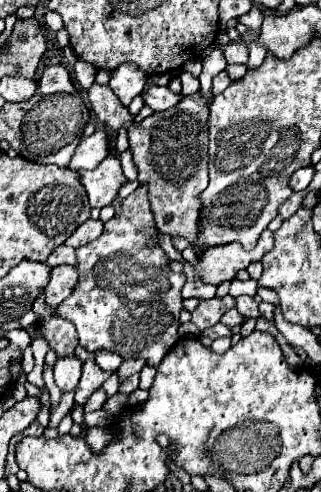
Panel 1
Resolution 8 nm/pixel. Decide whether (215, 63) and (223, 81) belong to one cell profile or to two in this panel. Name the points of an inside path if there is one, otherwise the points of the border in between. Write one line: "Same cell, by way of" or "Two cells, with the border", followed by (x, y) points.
Two cells, with the border (212, 97), (211, 88), (213, 78), (217, 74), (219, 74), (219, 72), (226, 70)

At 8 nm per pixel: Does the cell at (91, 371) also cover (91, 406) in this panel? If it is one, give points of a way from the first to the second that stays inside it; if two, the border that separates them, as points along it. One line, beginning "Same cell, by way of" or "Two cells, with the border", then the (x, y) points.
Two cells, with the border (84, 406), (87, 403), (87, 400), (91, 397), (91, 394), (93, 394), (95, 390), (98, 390), (99, 388), (103, 387)

